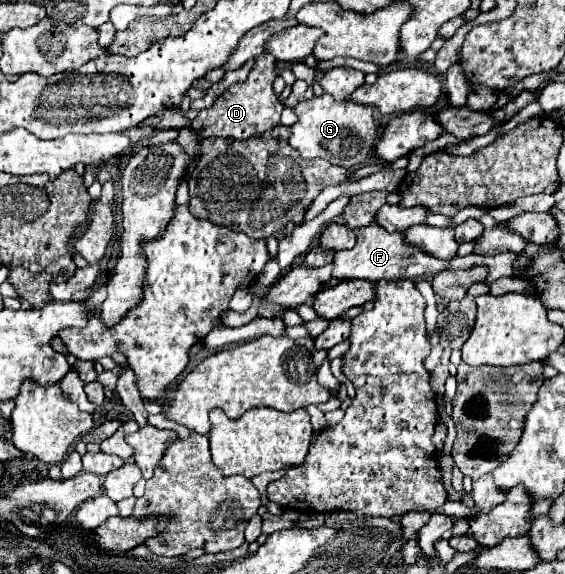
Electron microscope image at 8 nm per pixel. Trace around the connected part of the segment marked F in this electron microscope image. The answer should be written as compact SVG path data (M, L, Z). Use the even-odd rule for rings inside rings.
M377 222L369 224L369 226L361 226L355 230L357 234L357 244L351 250L343 250L335 254L335 268L333 268L333 276L335 278L363 278L363 280L395 280L395 278L419 278L425 274L437 274L441 270L465 270L471 268L475 264L485 264L489 266L489 276L485 282L493 282L501 276L513 276L511 264L517 258L515 254L507 252L507 254L495 254L495 256L483 256L478 254L469 254L467 256L455 256L452 260L437 260L429 254L425 254L423 250L417 250L415 246L409 246L409 242L405 242L405 234L403 232L387 232L383 226L377 226Z

